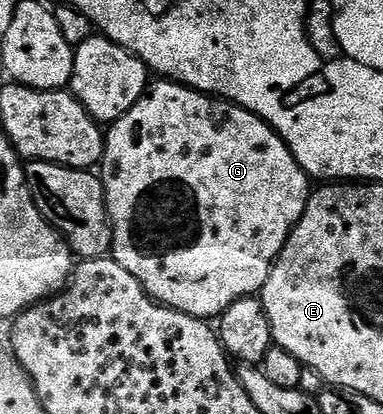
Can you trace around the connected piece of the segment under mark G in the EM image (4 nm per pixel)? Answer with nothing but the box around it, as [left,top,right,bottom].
[101,80,313,320]

